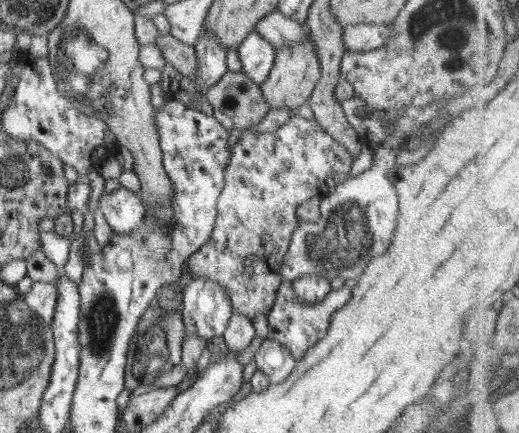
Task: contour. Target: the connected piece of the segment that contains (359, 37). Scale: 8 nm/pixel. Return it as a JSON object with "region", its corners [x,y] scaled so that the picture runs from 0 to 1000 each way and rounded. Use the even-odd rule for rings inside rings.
{"region":[[[682,55],[661,67],[659,92],[667,118],[709,120],[740,106],[757,79],[755,55]]]}

